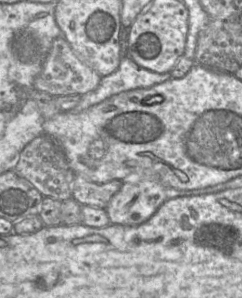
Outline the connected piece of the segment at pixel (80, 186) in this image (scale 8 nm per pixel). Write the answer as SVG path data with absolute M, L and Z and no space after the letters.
M76 175L73 181L72 197L81 205L106 208L122 184L123 181L116 179L106 183L95 183L82 175Z

